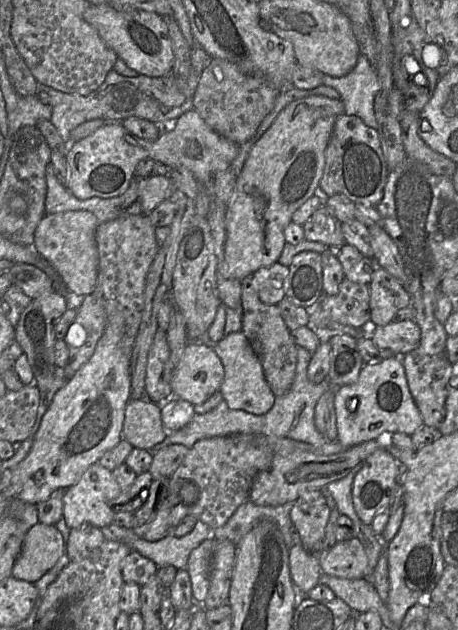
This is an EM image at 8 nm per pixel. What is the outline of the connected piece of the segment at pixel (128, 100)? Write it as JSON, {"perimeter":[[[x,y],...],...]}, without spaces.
{"perimeter":[[[189,68],[189,78],[182,92],[171,73],[163,77],[126,77],[111,70],[98,89],[88,95],[68,94],[38,83],[38,93],[46,92],[50,98],[52,115],[50,122],[55,126],[63,141],[70,144],[70,132],[78,125],[95,120],[122,121],[130,116],[147,119],[153,123],[176,121],[184,112],[193,109],[192,97],[200,77]]]}

